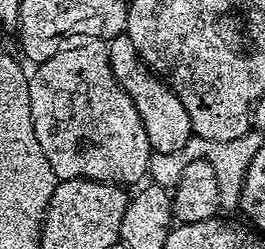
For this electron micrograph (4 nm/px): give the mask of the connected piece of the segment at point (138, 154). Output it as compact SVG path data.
M84 38L63 45L48 60L37 63L33 70L28 84L32 124L36 128L36 140L40 140L44 156L48 156L55 179L87 178L130 188L133 182L141 183L147 177L152 153L148 132L144 132L144 124L140 120L140 112L136 112L136 104L132 104L132 96L124 92L112 72L110 47L103 39Z

